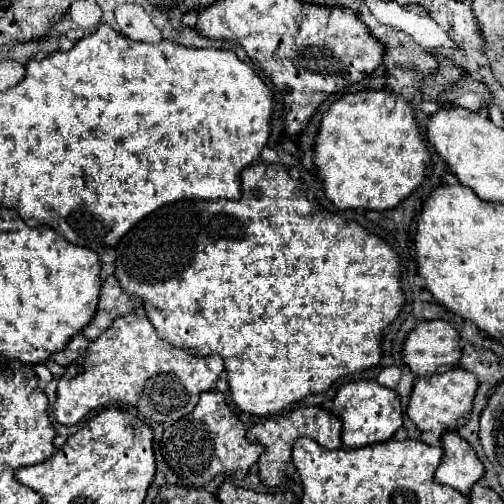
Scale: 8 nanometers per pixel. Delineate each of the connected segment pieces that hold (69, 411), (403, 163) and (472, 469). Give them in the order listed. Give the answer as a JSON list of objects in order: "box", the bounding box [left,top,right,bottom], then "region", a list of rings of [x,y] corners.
[{"box":[54,314,224,426],"region":[[[126,314],[116,318],[112,322],[112,328],[106,328],[94,342],[90,342],[86,354],[80,360],[74,360],[70,366],[66,366],[64,376],[60,376],[58,380],[54,418],[64,426],[72,426],[72,424],[78,424],[86,414],[90,414],[90,410],[98,406],[114,404],[119,400],[126,403],[126,406],[136,408],[138,418],[146,424],[172,424],[194,410],[200,394],[214,386],[222,370],[224,366],[220,356],[212,354],[212,356],[198,358],[184,350],[178,350],[156,334],[154,326],[150,324],[146,316]]]},{"box":[314,90,430,210],"region":[[[370,90],[346,94],[332,102],[320,120],[320,130],[314,138],[314,164],[322,184],[324,196],[338,210],[366,208],[366,210],[388,210],[404,200],[422,180],[430,154],[426,150],[420,128],[414,120],[414,110],[400,96],[386,90]]]},{"box":[434,432,484,494],"region":[[[444,432],[442,434],[442,462],[436,470],[434,480],[446,486],[452,486],[454,490],[468,494],[472,484],[478,482],[478,478],[484,474],[484,466],[478,460],[472,446],[456,432]]]}]

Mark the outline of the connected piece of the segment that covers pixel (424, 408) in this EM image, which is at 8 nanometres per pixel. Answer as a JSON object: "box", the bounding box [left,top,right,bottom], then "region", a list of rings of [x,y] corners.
{"box":[406,368,478,438],"region":[[[454,368],[444,374],[434,374],[432,378],[418,378],[410,394],[406,414],[420,432],[430,430],[436,438],[440,438],[444,430],[456,430],[468,416],[476,388],[478,388],[476,376],[472,376],[472,372],[466,372],[462,368]]]}

